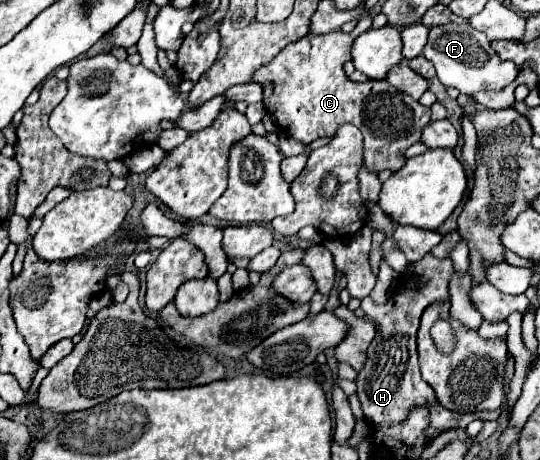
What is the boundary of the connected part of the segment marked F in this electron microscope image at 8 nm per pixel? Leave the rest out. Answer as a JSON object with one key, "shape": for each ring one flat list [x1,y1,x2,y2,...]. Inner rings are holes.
{"shape":[[448,23,448,25,430,27,428,43,422,49,422,55,434,65,442,85,456,87,464,95,472,95,482,89,500,91,518,77,516,65,508,61,500,61,500,57,492,51,490,41,484,37,484,33,476,31,468,23,462,23,462,25]]}

